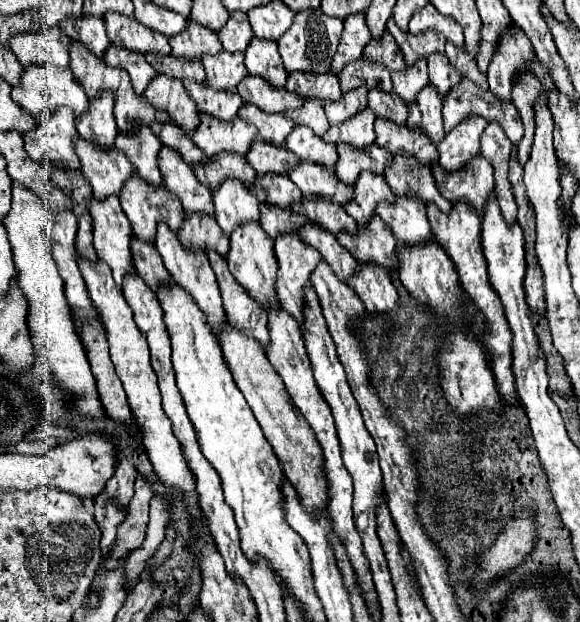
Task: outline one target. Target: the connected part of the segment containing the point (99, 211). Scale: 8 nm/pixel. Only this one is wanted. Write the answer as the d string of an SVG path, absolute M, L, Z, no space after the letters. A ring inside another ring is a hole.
M107 199L107 203L91 201L93 213L93 237L95 251L101 261L105 261L119 289L123 289L123 279L127 273L133 273L133 253L131 241L133 231L127 223L127 215L123 213L119 199Z

